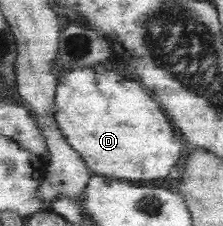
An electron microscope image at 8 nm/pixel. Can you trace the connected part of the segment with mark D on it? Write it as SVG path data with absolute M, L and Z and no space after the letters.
M99 65L60 74L55 88L55 107L52 111L56 127L94 174L116 177L123 181L155 181L161 177L169 179L169 171L178 163L183 147L181 141L175 135L167 116L163 115L159 105L151 99L151 92L143 89L141 83L125 79L124 74L119 71L121 70L106 69Z

